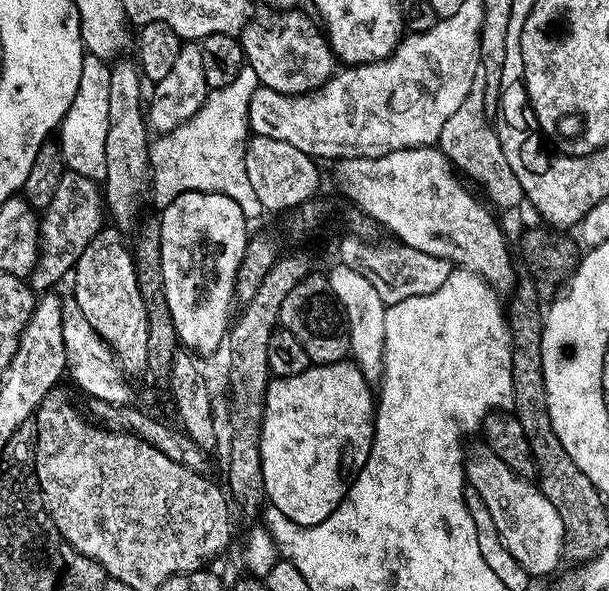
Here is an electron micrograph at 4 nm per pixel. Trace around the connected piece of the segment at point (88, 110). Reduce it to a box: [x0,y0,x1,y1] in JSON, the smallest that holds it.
[58,54,112,181]

